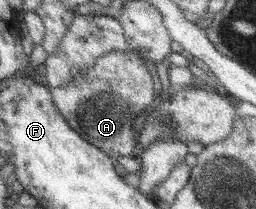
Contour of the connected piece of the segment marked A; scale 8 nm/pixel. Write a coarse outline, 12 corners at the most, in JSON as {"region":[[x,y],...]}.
{"region":[[112,51],[49,89],[66,124],[109,157],[157,99],[138,55]]}

